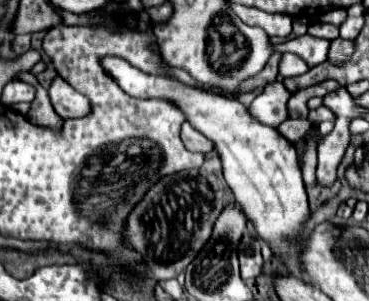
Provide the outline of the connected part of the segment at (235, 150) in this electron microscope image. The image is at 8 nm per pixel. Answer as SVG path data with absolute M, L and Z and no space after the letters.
M109 55L101 61L103 69L127 95L169 99L169 103L179 107L185 119L197 131L201 131L215 143L215 151L223 161L225 181L235 193L237 205L243 209L247 221L255 227L259 237L271 245L273 253L283 259L291 275L309 281L299 261L301 243L293 243L293 239L301 233L303 223L309 217L309 203L301 179L301 167L295 145L289 143L275 127L257 121L239 99L225 99L223 95L189 87L165 75L149 75L121 57Z

